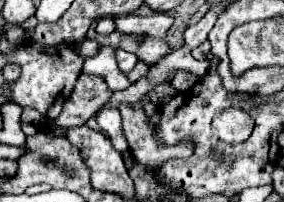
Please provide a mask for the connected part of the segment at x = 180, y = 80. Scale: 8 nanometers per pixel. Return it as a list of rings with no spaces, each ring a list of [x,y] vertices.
[[[176,71],[176,75],[174,75],[174,79],[172,79],[172,85],[179,93],[188,92],[196,83],[200,83],[202,81],[202,77],[198,77],[198,75],[194,75],[194,73],[190,73],[190,71]]]

